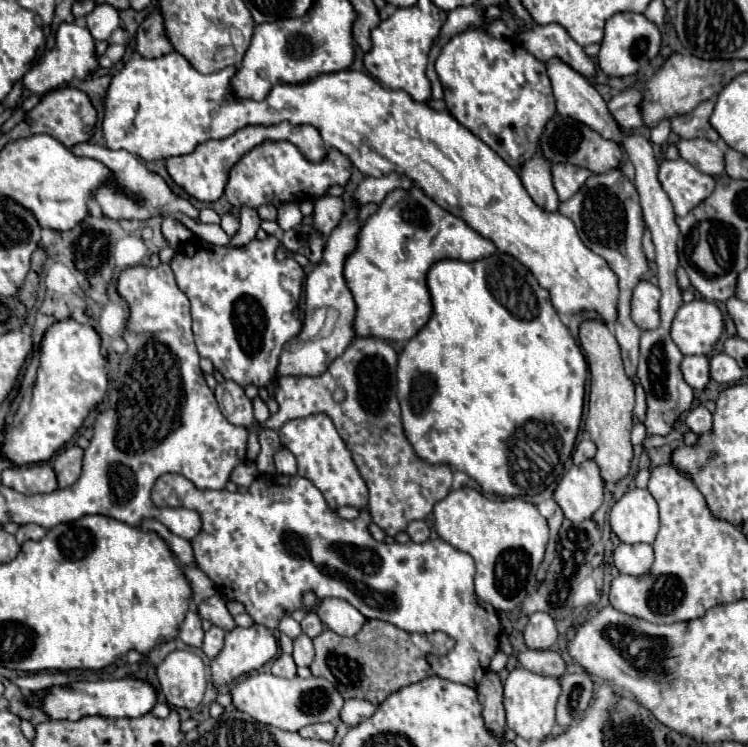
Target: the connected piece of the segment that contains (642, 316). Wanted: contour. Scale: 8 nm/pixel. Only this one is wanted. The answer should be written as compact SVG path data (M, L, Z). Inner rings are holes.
M640 281L632 293L632 321L642 329L656 329L660 323L660 289L650 281Z

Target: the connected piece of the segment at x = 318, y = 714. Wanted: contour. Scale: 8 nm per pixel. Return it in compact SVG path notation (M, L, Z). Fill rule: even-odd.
M252 673L238 683L230 685L232 703L238 711L248 713L258 723L266 723L272 727L278 727L282 731L298 731L310 723L326 723L336 721L338 713L342 709L344 697L336 687L330 687L326 679L310 677L310 679L282 679L272 673Z

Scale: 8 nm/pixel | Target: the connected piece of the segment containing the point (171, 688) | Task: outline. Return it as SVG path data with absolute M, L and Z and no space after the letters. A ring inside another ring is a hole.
M172 651L158 665L160 689L172 709L194 709L206 689L206 667L192 651Z

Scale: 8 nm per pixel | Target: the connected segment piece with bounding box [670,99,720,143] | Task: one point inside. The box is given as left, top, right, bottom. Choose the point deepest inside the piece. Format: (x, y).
(696, 123)

